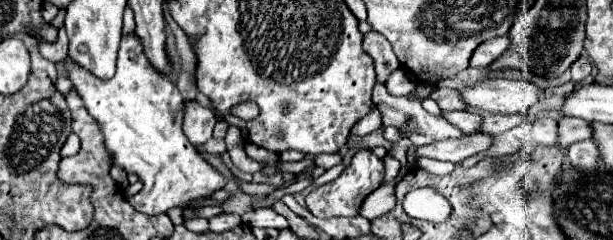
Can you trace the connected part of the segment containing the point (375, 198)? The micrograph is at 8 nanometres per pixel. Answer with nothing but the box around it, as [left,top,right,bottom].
[359,180,397,220]

